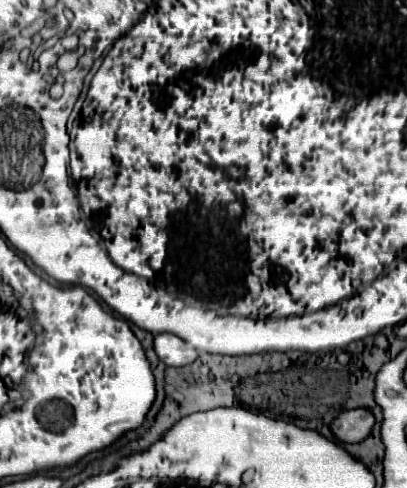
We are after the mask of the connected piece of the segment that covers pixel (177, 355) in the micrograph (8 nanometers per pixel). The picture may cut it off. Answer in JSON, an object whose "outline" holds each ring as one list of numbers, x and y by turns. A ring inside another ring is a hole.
{"outline":[[158,334,154,338,154,350,166,366,186,366,196,360,196,350,186,342,180,342,174,334]]}

